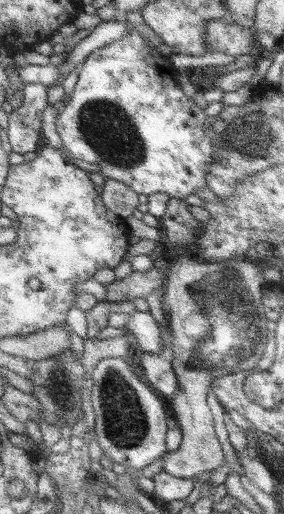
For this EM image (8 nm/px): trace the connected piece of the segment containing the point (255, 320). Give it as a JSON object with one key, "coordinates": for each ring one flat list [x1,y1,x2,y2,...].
{"coordinates":[[178,249,167,254,166,261,167,271,162,284,162,298,170,307,170,313,167,315,171,336,170,362,177,380,176,393,166,402,169,415,176,420,182,431,182,441,176,450,160,456,160,460,162,472,174,478,192,479,229,463,224,461,224,454,215,438,213,420,206,400,210,396,211,382,216,377,240,370,248,373,263,353,268,325,261,303,262,285,265,282,262,279,262,270,256,265,256,261,250,259,200,263,190,258,186,250]]}

